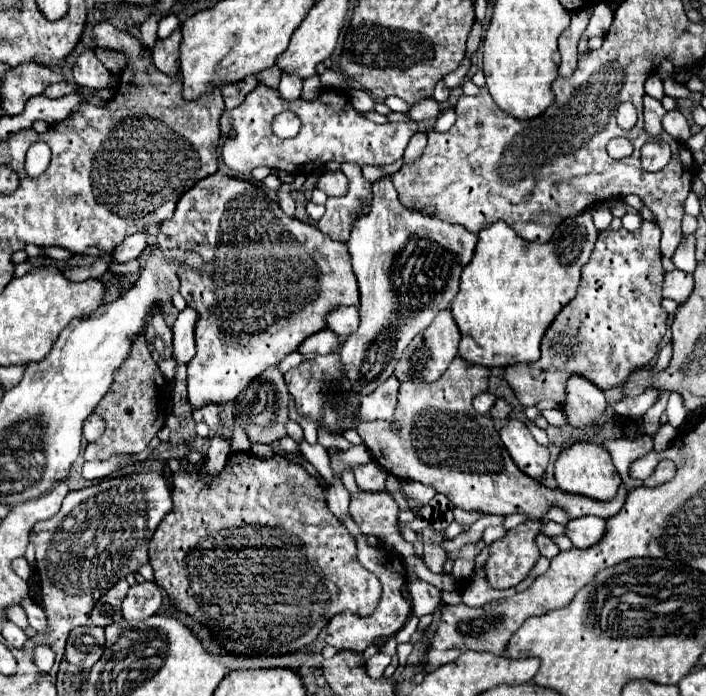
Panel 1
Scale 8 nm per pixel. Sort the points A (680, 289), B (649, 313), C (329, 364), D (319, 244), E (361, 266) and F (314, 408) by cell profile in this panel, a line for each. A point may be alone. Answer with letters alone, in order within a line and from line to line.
A
B
C F
D
E

